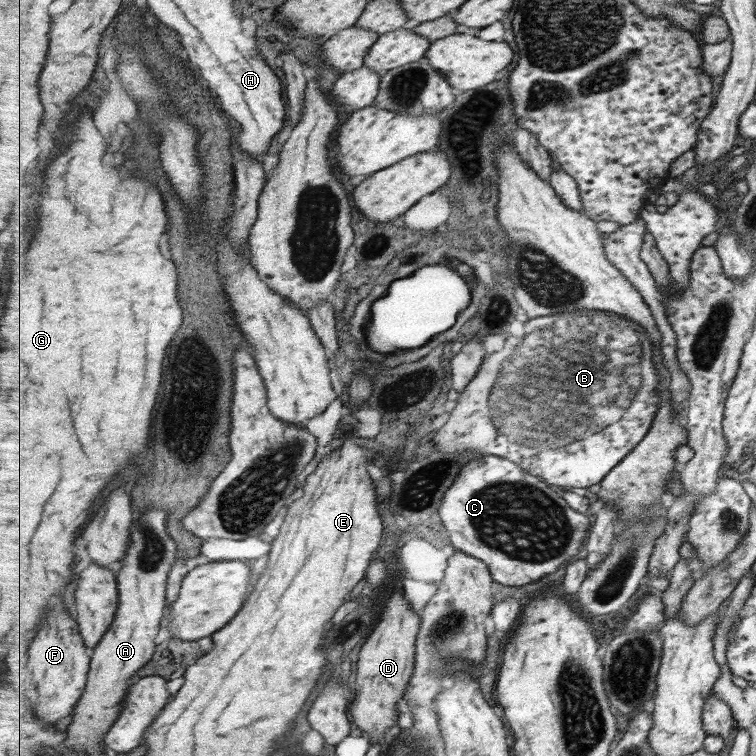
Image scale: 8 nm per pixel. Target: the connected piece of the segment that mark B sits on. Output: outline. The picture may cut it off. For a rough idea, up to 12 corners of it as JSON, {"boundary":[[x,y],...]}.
{"boundary":[[617,312],[531,318],[431,437],[560,491],[657,418],[655,346]]}

